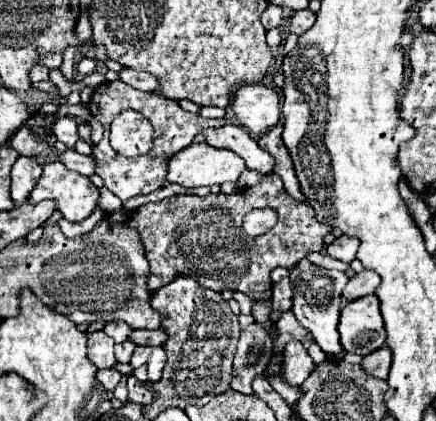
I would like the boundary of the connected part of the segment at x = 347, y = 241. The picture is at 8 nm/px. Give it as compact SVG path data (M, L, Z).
M342 235L338 237L336 241L332 241L326 249L328 249L328 255L334 257L334 259L340 259L340 261L346 261L350 263L354 257L356 257L356 251L358 251L358 239L356 237L348 237L348 235Z

